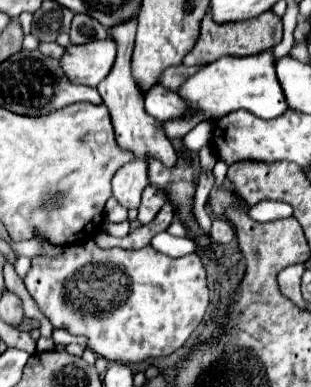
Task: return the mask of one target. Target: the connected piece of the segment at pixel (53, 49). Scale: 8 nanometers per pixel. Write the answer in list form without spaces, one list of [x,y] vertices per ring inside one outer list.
[[[42,42],[42,44],[40,44],[40,52],[46,54],[46,56],[52,56],[52,58],[60,58],[60,56],[64,56],[64,50],[66,50],[66,48],[62,48],[62,46],[56,44],[56,42],[50,42],[50,44]]]

